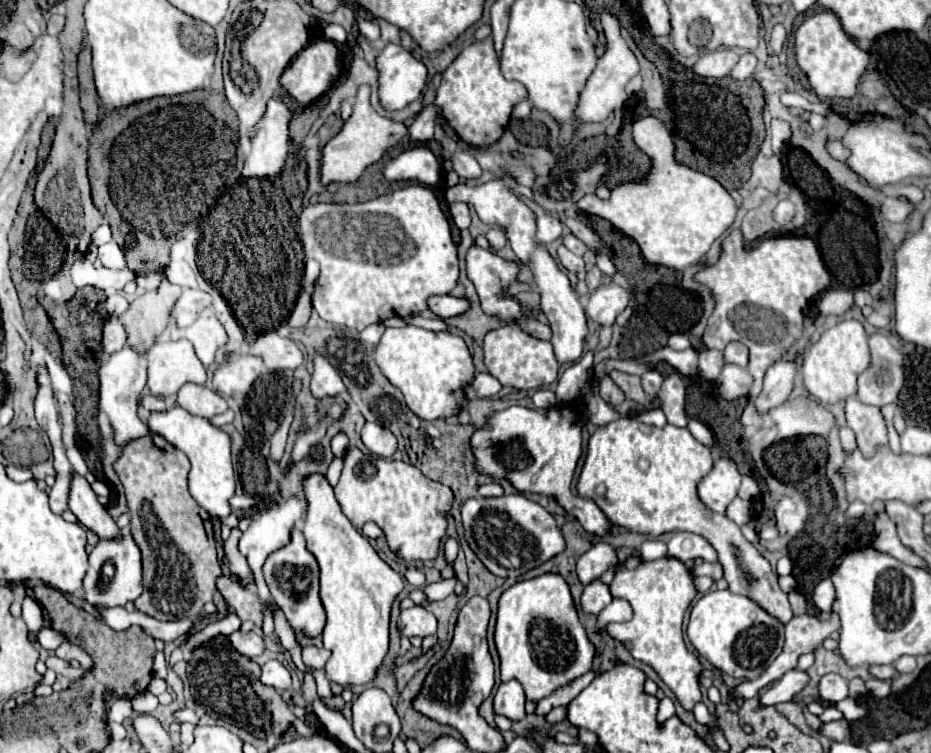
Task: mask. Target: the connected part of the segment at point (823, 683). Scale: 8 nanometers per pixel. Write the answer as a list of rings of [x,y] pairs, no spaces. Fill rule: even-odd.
[[[827,673],[819,681],[819,697],[829,703],[837,703],[849,695],[849,681],[837,673]]]

